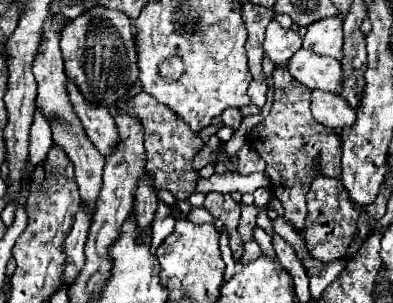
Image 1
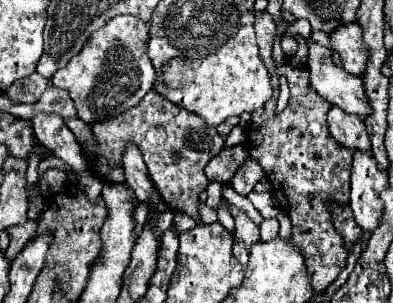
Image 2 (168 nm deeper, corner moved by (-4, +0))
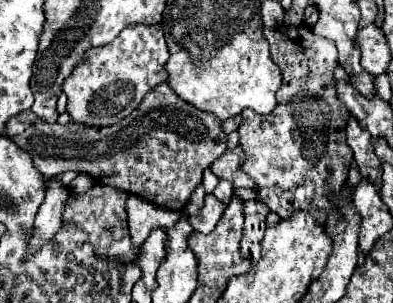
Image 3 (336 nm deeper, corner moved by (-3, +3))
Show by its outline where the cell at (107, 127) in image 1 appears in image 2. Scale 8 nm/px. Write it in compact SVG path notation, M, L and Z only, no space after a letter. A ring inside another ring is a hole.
M127 145L121 159L123 159L125 181L129 183L129 187L135 191L139 201L149 201L153 183L149 181L147 167L143 163L143 157L141 157L141 151L137 149L137 145Z

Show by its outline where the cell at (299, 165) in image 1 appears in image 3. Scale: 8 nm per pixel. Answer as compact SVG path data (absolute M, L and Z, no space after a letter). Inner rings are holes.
M308 24L300 26L300 44L276 28L266 28L264 36L270 44L272 60L282 68L284 82L278 90L278 106L272 114L260 116L252 110L242 112L238 134L240 146L246 152L244 172L254 180L258 200L280 218L290 218L296 210L306 210L316 222L324 224L326 214L334 210L330 194L342 190L352 164L352 150L344 134L350 112L344 102L336 98L338 94L332 80L334 68L338 66L338 50L334 42L312 34ZM298 92L300 100L292 100Z

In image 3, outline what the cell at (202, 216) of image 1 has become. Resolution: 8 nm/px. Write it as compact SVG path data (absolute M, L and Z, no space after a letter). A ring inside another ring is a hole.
M168 82L148 92L130 116L106 128L76 122L66 126L58 122L48 124L28 110L8 122L6 136L34 158L34 166L46 178L76 170L100 184L136 194L154 206L176 212L186 208L194 188L202 182L202 172L226 152L222 122L214 114L200 112L178 98Z

